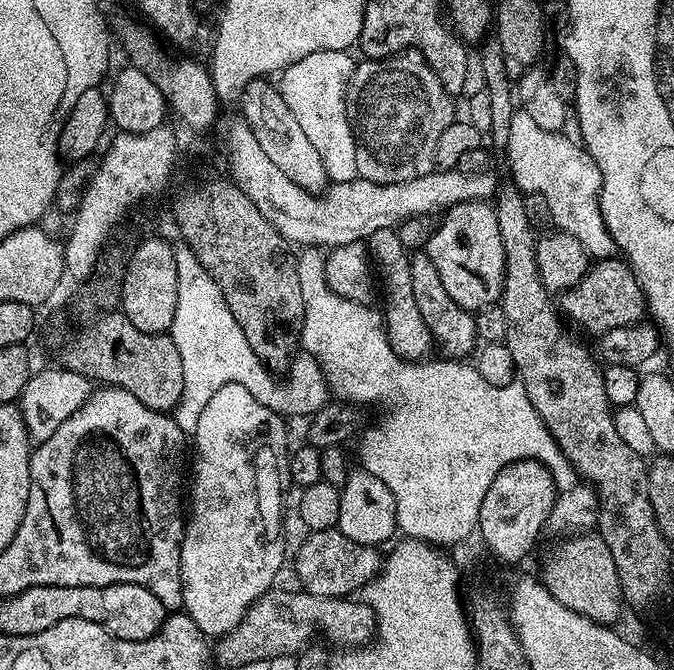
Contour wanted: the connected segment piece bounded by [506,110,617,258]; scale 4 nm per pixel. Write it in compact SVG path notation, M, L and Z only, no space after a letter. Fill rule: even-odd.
M522 110L513 111L510 138L506 145L508 168L512 171L511 183L525 194L529 192L542 194L542 198L546 198L546 202L550 205L552 224L559 231L578 238L578 242L582 242L582 246L588 251L589 257L608 258L617 251L617 247L615 241L612 240L612 235L608 232L608 226L600 209L600 187L603 186L604 179L588 152L585 152L575 139L573 140L564 132L542 130L542 126L535 124L530 114Z

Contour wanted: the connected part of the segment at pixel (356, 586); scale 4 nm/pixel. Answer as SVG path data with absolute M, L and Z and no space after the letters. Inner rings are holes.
M339 527L321 532L311 531L294 557L297 576L301 580L301 589L315 596L351 597L359 593L364 585L374 579L380 570L382 556L373 545L350 542Z

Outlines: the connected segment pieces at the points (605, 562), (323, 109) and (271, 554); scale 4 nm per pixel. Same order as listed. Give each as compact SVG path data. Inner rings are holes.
M589 530L579 534L569 535L548 557L545 558L544 569L538 572L539 579L562 602L562 606L567 606L569 610L574 610L574 614L582 614L588 620L593 620L599 624L609 626L615 625L616 619L620 616L620 608L625 607L624 592L620 588L620 579L618 578L618 566L614 566L614 554L610 554L610 546L600 537L599 531Z
M338 50L306 54L306 58L294 62L278 76L278 87L286 106L290 106L294 118L298 118L298 126L302 126L314 150L318 150L318 158L322 158L322 166L332 182L350 182L358 170L356 143L344 112L344 92L354 67L350 57L348 52ZM292 96L300 97L295 100Z
M241 384L222 386L212 395L210 402L206 402L206 410L202 410L202 418L198 418L198 426L194 433L194 439L196 439L196 473L192 476L192 513L190 511L187 513L184 525L184 541L180 547L180 577L184 591L183 611L187 612L190 618L194 618L198 630L202 630L205 637L219 638L225 636L230 630L234 630L234 626L238 626L238 622L244 620L250 605L259 596L265 596L269 592L274 582L274 574L278 573L278 568L286 562L282 542L276 540L274 544L270 544L264 538L264 524L280 526L283 522L282 515L285 505L284 501L282 502L282 494L284 484L286 485L286 476L282 471L282 465L290 452L288 428L284 424L287 424L285 417L274 411L273 408L262 406L262 402L258 402L254 398L254 394L250 394L250 390L246 390Z

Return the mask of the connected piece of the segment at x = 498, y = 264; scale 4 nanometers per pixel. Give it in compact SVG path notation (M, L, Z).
M483 199L462 202L443 213L436 225L434 238L430 238L427 246L430 262L434 262L438 270L438 278L442 278L442 286L446 286L446 294L454 298L458 306L467 308L475 314L482 308L488 308L500 299L500 291L504 285L504 255L502 254L502 234L498 234L498 218L495 207Z

